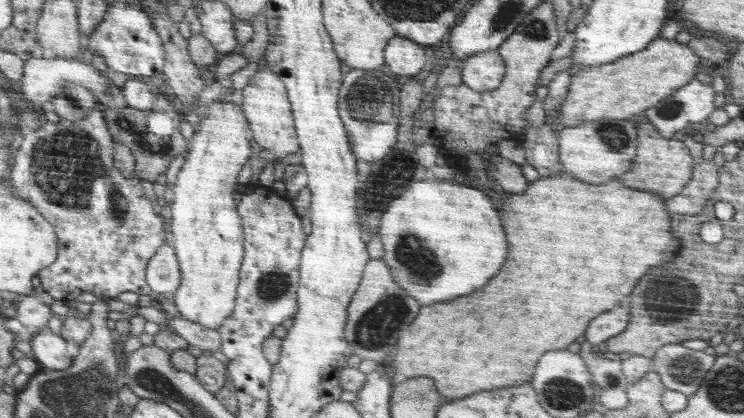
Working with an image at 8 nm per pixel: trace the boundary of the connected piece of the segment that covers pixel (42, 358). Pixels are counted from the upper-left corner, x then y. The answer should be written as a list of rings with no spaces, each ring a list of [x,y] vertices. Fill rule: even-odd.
[[[49,328],[36,330],[31,344],[43,369],[66,371],[71,366],[72,356],[66,352],[66,339]]]

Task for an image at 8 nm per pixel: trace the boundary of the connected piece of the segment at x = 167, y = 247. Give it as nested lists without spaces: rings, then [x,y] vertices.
[[[164,244],[147,264],[147,283],[159,294],[173,293],[181,281],[181,268],[173,244]]]

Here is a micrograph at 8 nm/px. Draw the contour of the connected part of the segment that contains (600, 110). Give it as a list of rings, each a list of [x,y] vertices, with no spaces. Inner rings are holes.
[[[657,37],[654,43],[644,50],[632,55],[626,55],[622,59],[616,59],[614,63],[606,63],[596,67],[584,67],[571,79],[570,91],[567,100],[563,104],[563,110],[556,118],[562,129],[574,128],[588,121],[599,119],[624,120],[624,118],[639,118],[648,108],[655,107],[668,96],[672,96],[680,87],[686,86],[702,68],[704,59],[688,44],[678,43],[675,39]]]

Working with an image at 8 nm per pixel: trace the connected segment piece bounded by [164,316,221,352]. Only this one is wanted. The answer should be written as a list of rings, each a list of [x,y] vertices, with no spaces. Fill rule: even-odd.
[[[169,316],[169,321],[164,325],[164,328],[172,330],[186,340],[189,345],[197,346],[202,351],[221,350],[221,336],[216,329],[206,328],[200,323],[192,322],[182,316]]]

